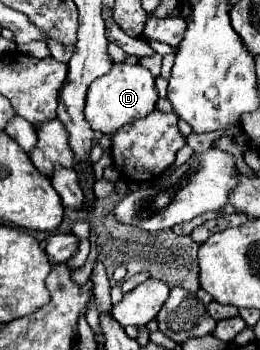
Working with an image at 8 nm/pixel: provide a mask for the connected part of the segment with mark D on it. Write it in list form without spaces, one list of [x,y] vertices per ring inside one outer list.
[[[129,63],[113,65],[109,73],[105,73],[103,77],[95,79],[89,85],[85,119],[89,121],[93,131],[113,135],[123,125],[133,123],[133,121],[149,115],[151,109],[155,109],[157,99],[159,99],[159,95],[157,95],[157,89],[155,89],[155,77],[151,77],[145,67],[129,65]]]

